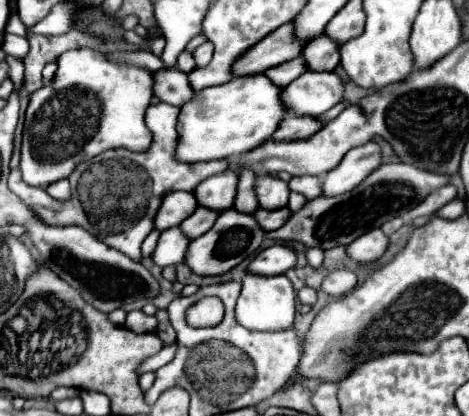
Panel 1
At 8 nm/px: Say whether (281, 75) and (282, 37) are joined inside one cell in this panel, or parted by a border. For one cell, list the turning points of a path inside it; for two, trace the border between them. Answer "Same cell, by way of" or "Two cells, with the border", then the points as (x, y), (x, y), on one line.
Two cells, with the border (264, 73), (268, 69), (276, 67), (276, 65), (281, 65), (286, 61), (296, 59), (296, 57), (299, 57), (302, 54)

